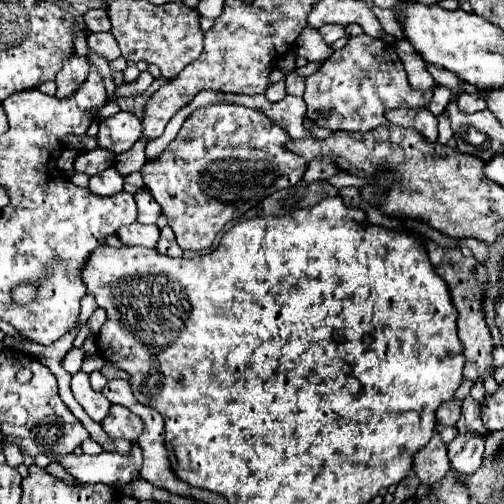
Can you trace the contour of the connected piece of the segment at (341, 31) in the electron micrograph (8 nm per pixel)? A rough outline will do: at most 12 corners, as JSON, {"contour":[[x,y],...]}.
{"contour":[[327,24],[319,28],[323,40],[331,46],[345,36],[345,26]]}

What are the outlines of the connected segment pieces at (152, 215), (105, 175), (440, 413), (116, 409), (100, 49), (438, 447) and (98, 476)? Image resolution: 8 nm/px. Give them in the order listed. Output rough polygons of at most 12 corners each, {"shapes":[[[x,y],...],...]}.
{"shapes":[[[140,188],[134,195],[138,222],[154,224],[161,214],[153,196]],[[115,168],[91,176],[89,190],[113,196],[123,190],[123,176]],[[449,398],[437,408],[437,422],[455,426],[461,400]],[[111,404],[101,428],[109,438],[137,442],[143,422],[131,410]],[[111,32],[89,34],[87,46],[105,60],[117,60],[121,50]],[[441,436],[415,454],[413,470],[421,484],[443,480],[451,462]],[[35,456],[39,468],[57,462],[81,484],[123,486],[139,474],[143,456]]]}

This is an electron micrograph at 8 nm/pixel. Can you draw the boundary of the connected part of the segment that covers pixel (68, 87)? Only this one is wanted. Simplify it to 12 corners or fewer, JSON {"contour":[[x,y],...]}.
{"contour":[[67,56],[57,82],[57,98],[73,96],[85,82],[85,56]]}

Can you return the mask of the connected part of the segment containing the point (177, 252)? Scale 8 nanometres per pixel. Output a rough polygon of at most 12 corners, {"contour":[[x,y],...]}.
{"contour":[[171,228],[161,230],[155,248],[165,256],[181,256]]}

